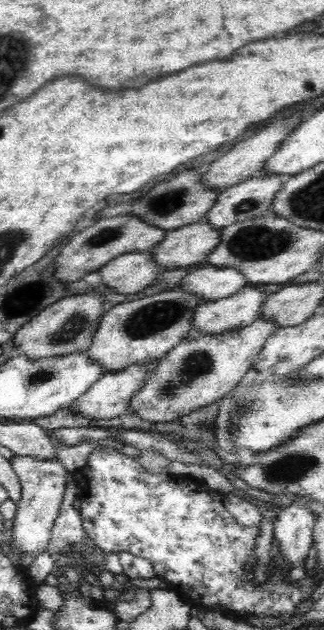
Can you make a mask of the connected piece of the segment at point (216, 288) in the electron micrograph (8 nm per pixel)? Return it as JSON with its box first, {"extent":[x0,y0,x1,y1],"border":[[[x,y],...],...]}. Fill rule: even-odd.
{"extent":[180,265,248,301],"border":[[[204,265],[187,273],[180,288],[205,301],[214,301],[236,295],[246,285],[248,283],[239,269]]]}

